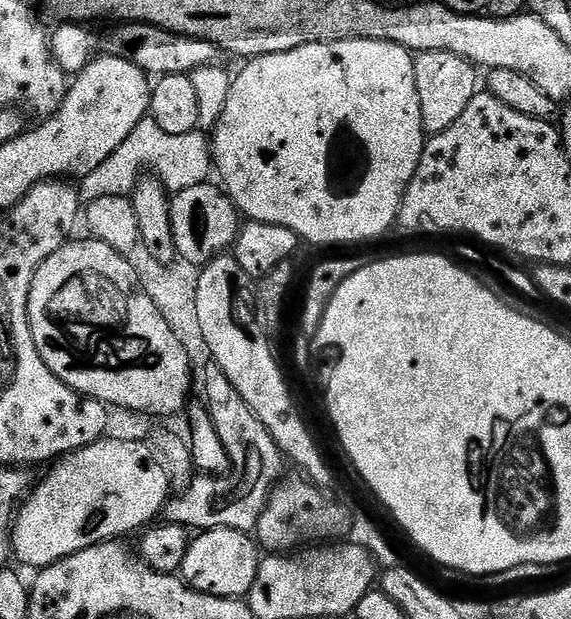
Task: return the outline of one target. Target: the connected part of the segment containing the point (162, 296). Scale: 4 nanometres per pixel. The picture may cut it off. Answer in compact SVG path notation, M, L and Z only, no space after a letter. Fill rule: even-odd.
M136 245L130 255L130 261L146 296L154 300L158 312L170 324L170 332L178 336L178 340L186 348L203 347L202 327L198 321L198 276L200 270L193 266L191 262L176 260L171 265L154 260L150 252L143 246Z

